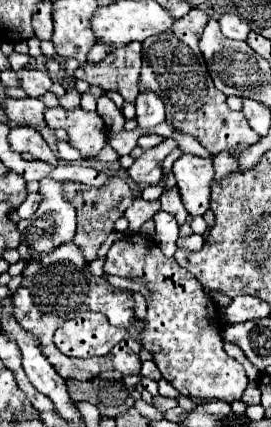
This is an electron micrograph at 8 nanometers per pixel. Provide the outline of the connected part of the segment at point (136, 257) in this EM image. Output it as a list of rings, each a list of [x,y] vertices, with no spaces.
[[[130,234],[112,244],[104,262],[104,272],[146,282],[150,292],[146,318],[130,324],[128,334],[138,340],[144,350],[152,352],[154,364],[160,368],[164,380],[168,380],[182,396],[222,400],[228,404],[242,398],[248,384],[246,372],[224,352],[216,304],[204,294],[202,284],[186,268],[178,266],[174,258],[166,258],[150,238]]]

